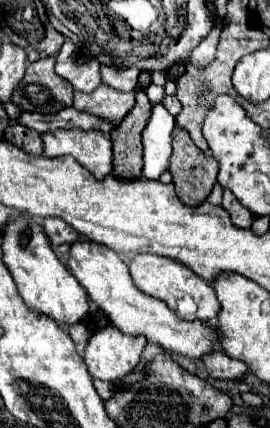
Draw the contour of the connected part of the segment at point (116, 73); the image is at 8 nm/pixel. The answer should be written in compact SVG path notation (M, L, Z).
M102 64L100 74L102 74L104 84L108 84L108 86L112 86L116 90L122 90L122 92L132 92L132 90L136 90L140 70L138 68L118 70L118 68L110 68L110 66Z

